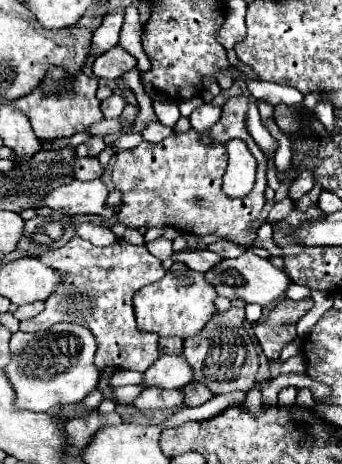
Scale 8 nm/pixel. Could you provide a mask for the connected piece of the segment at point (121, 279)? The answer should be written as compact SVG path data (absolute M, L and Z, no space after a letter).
M73 236L63 248L41 254L39 260L57 270L61 274L61 282L67 286L57 286L51 298L45 300L45 310L35 318L21 322L23 332L49 330L59 322L87 326L99 342L99 350L95 354L95 366L99 366L99 370L117 366L145 372L159 358L159 336L137 330L133 314L135 292L165 276L161 260L149 254L147 246L133 246L125 240L117 240L109 248L99 248L79 236Z

